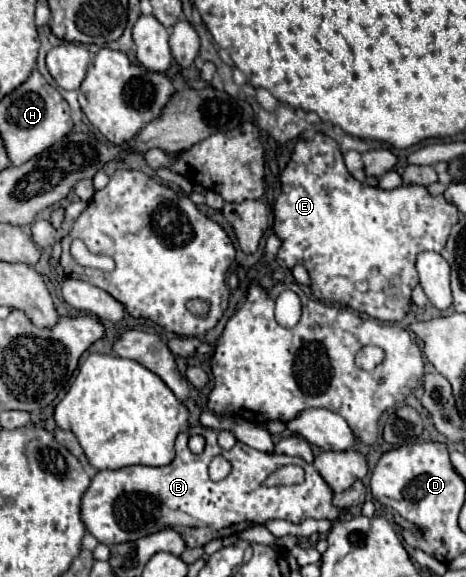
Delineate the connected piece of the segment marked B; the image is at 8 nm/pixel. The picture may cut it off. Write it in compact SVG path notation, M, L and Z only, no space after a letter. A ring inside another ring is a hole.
M190 427L176 439L176 457L166 467L146 467L132 465L116 471L98 471L92 479L88 491L82 497L82 521L86 529L104 545L118 545L124 541L136 541L140 537L158 533L166 527L166 509L186 513L196 519L192 527L176 529L188 547L202 547L204 543L240 533L238 527L246 525L266 525L272 519L284 519L290 523L302 523L304 519L328 519L336 521L340 509L332 503L334 491L326 485L322 475L314 465L300 457L288 457L276 453L262 453L244 443L236 443L230 451L224 451L224 459L232 465L232 471L222 481L212 481L208 475L208 465L212 457L222 455L222 447L216 441L216 433L208 427ZM192 435L202 435L206 447L200 455L192 453L188 439ZM282 465L300 465L306 471L306 479L292 487L266 487L264 481ZM228 529L230 531L222 531Z

